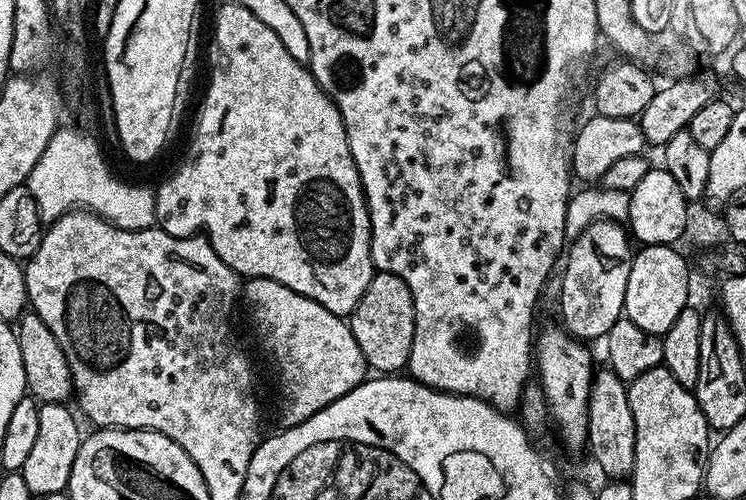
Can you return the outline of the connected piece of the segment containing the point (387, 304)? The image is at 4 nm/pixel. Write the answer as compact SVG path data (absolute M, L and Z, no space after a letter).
M376 272L366 294L358 302L350 317L354 342L362 350L365 365L376 374L396 374L407 369L410 346L414 342L414 298L410 286L389 272Z

